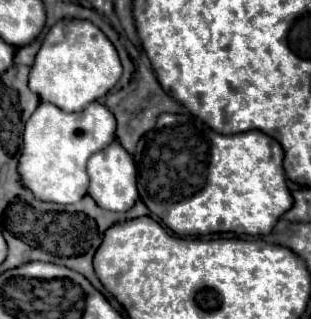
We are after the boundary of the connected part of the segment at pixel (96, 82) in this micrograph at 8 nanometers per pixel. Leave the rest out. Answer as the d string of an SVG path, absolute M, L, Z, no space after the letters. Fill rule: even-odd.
M58 21L44 37L44 43L36 55L36 61L30 71L30 89L42 99L66 113L82 111L88 103L104 97L120 79L122 65L118 59L118 53L114 45L108 41L108 37L90 21Z

